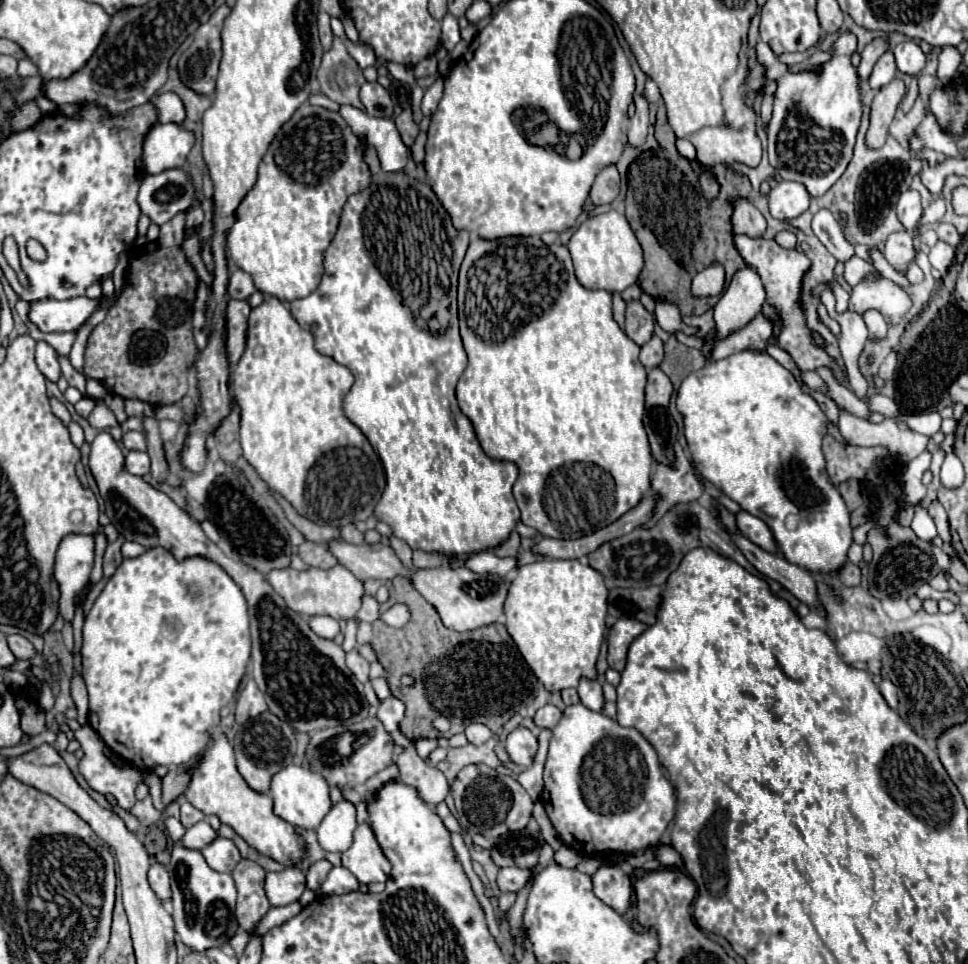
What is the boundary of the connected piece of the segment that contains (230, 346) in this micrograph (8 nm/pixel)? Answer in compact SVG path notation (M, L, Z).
M230 300L226 308L226 352L230 364L236 366L240 356L246 350L246 332L248 332L248 316L252 308L248 302Z

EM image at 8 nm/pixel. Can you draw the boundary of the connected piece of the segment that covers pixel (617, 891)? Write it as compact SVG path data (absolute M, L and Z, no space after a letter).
M600 866L600 870L592 876L594 894L614 908L620 916L630 908L632 896L632 880L620 866Z

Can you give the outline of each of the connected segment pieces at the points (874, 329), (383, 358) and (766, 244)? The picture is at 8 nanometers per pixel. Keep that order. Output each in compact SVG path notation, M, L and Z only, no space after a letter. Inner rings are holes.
M874 308L866 310L864 322L866 322L866 326L868 326L868 330L870 330L870 334L872 334L874 338L882 338L882 336L886 334L886 328L888 328L888 326L886 326L884 316L882 316L878 310L874 310Z
M380 172L380 174L372 176L372 182L366 190L348 198L344 212L342 212L338 232L336 232L332 244L328 246L328 250L324 252L324 276L322 276L320 286L310 296L290 302L292 316L296 318L296 322L302 328L306 328L314 336L316 350L324 356L334 358L342 366L350 368L350 372L356 378L354 386L350 388L350 392L344 398L344 414L368 438L374 452L380 456L384 472L386 472L386 488L382 492L380 502L374 508L374 518L380 522L386 522L392 528L394 536L402 538L410 548L418 548L428 554L444 554L448 558L462 556L462 554L470 556L470 554L490 552L496 546L504 544L510 538L510 534L516 530L516 524L520 522L520 510L518 510L518 504L512 496L512 488L518 478L518 468L512 462L494 462L484 454L484 450L476 442L472 422L460 412L460 408L456 404L456 392L454 392L456 382L462 376L462 372L468 364L468 358L466 358L466 352L462 348L462 340L458 334L458 312L454 306L454 296L450 292L456 292L458 270L460 270L462 258L466 254L466 248L468 248L468 232L454 230L450 216L446 214L446 210L442 208L436 194L432 192L432 188L426 182L412 180L404 172ZM438 300L444 300L442 310L436 308Z
M734 236L734 244L736 244L738 252L742 254L742 258L746 260L746 266L752 268L760 276L760 280L764 284L764 292L766 292L766 302L776 310L778 320L782 322L778 346L792 356L792 360L796 362L796 366L800 370L816 370L820 366L826 366L826 368L832 370L832 374L838 382L844 382L846 376L842 374L842 366L822 346L814 346L812 330L806 324L806 314L804 314L804 308L802 308L800 292L802 292L804 276L812 266L810 258L806 254L798 252L798 250L780 248L774 240L766 240L766 238Z

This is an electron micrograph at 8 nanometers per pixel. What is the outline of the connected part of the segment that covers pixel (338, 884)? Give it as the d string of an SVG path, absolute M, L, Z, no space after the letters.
M334 866L326 880L320 884L320 888L316 890L316 896L332 896L332 894L348 894L358 890L360 882L354 878L354 874L350 874L350 870L346 870L344 866Z

